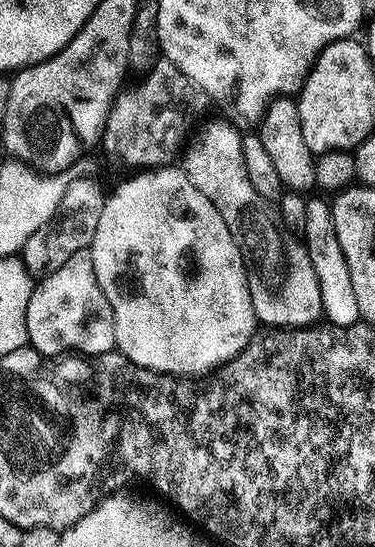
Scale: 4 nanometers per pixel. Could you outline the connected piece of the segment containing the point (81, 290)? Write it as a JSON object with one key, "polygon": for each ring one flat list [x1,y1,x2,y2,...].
{"polygon":[[90,250,73,253,60,268,42,276,34,284,25,313,25,329,26,342,44,357,63,357,68,353,90,357,116,350,113,309,109,309,109,301,105,301,105,293,101,293,101,285,97,285,97,273,93,273,93,257]]}

